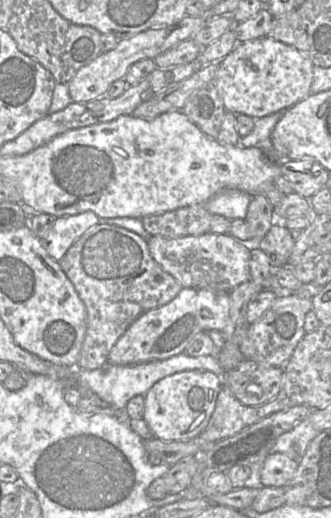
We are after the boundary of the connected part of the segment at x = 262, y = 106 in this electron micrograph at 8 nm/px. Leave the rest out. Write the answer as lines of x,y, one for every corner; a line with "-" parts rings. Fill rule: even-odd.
263,36
238,42
219,62
213,82
227,112
257,119
290,108
309,96
314,67
311,59
297,48

